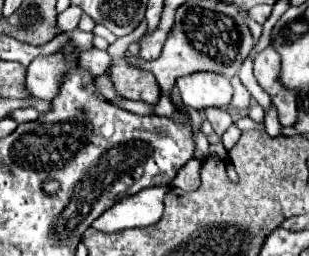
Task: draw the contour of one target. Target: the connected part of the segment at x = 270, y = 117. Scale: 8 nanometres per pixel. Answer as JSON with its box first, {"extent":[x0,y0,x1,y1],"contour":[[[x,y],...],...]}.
{"extent":[265,105,281,137],"contour":[[[271,105],[269,111],[265,113],[265,129],[267,129],[267,133],[269,133],[271,137],[277,137],[279,131],[281,131],[281,123],[279,123],[279,119],[277,119],[277,109],[275,109],[273,105]]]}

